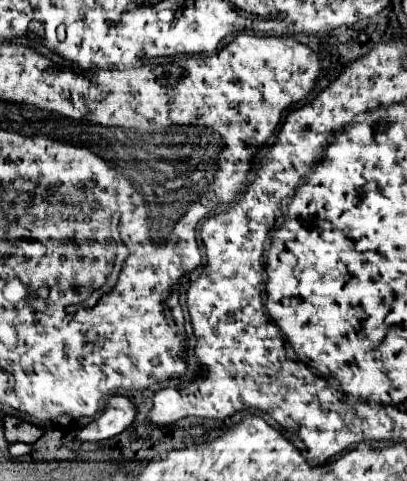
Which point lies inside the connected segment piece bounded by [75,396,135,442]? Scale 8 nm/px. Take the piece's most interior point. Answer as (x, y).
(119, 413)

